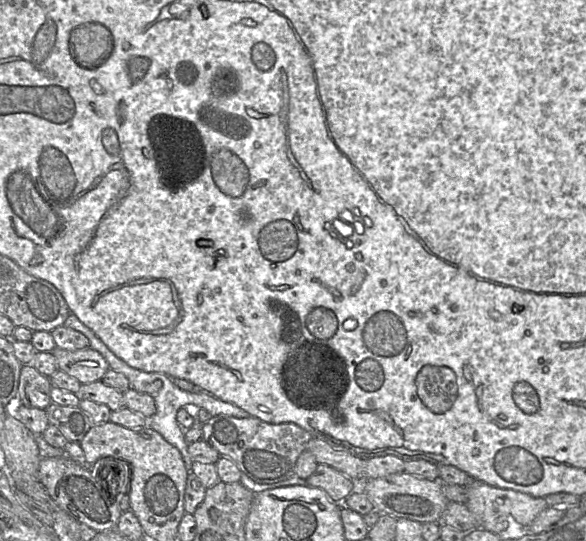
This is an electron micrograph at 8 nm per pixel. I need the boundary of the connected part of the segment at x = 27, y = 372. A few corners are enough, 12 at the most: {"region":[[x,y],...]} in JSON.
{"region":[[31,364],[20,371],[17,402],[46,409],[52,383]]}

